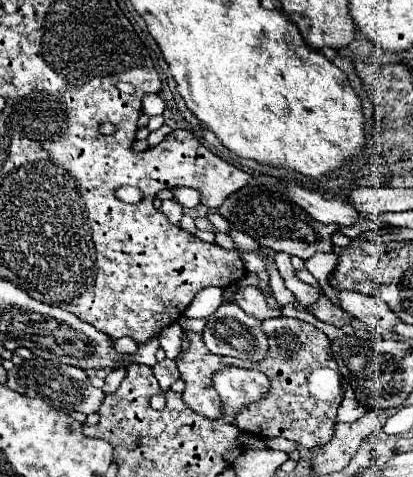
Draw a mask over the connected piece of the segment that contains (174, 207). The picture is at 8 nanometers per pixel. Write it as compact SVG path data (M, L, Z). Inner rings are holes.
M164 200L160 210L168 216L168 220L170 220L172 224L178 224L180 218L182 218L182 206L180 206L176 200Z

